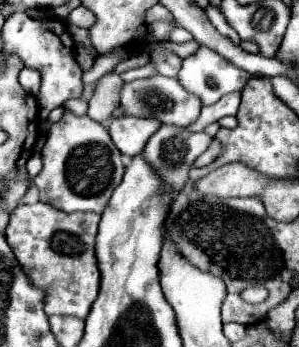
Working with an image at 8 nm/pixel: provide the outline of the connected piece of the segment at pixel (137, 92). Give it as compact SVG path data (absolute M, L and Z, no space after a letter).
M163 75L125 83L121 91L121 105L123 105L125 115L157 117L161 123L171 123L171 125L181 125L181 127L189 127L191 123L195 123L201 111L201 99L197 99L197 95L185 91L185 87L181 87L177 79L169 79Z

